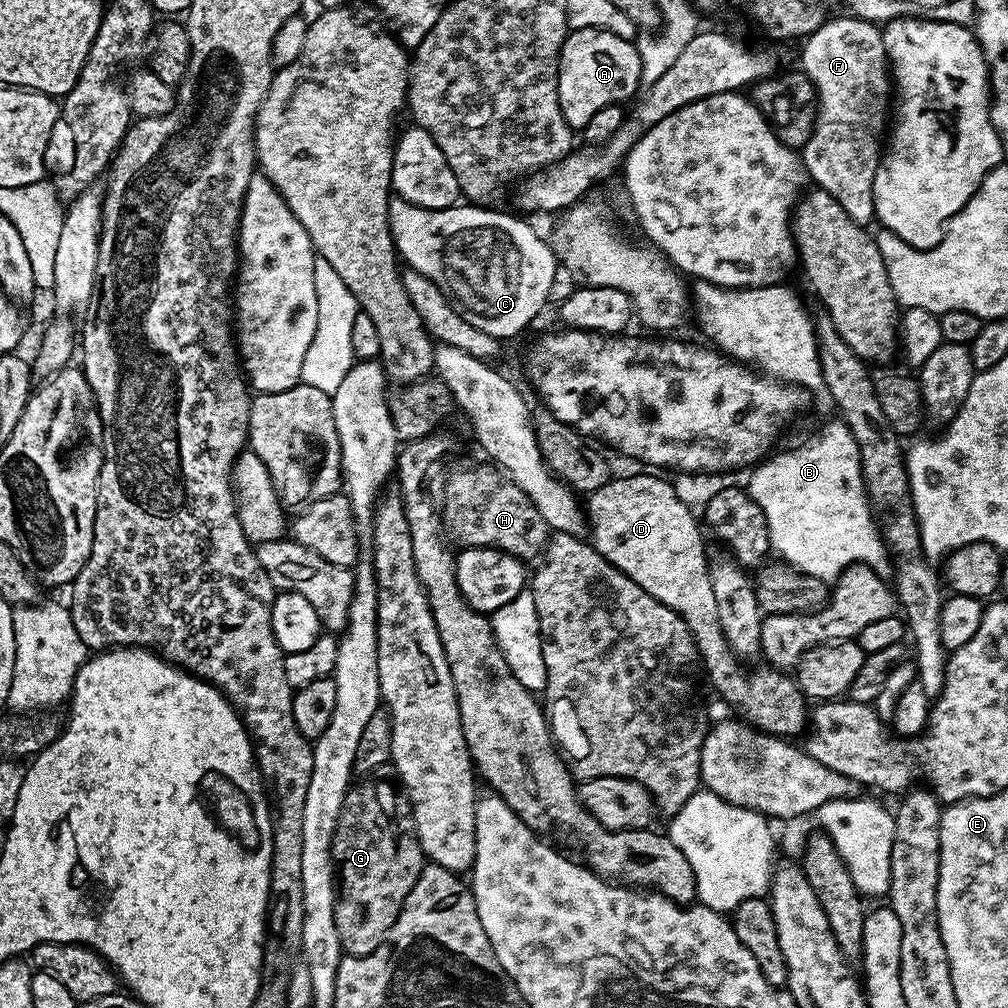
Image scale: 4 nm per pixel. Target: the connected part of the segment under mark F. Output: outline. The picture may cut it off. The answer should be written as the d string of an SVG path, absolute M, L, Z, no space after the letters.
M850 14L845 17L825 19L824 24L803 41L802 71L816 87L818 107L816 124L810 138L804 143L802 159L811 183L819 191L829 192L854 222L868 226L873 223L876 215L874 174L880 165L882 145L886 140L886 125L890 120L890 65L885 54L881 27Z

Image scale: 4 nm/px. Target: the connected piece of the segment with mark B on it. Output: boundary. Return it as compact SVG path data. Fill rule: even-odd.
M833 418L809 444L792 448L789 452L779 452L755 465L750 472L752 477L746 483L748 495L766 516L771 551L775 555L777 552L783 563L825 582L835 581L853 566L883 569L884 559L890 556L890 552L880 535L876 517L872 515L864 475L860 473L858 442L854 442L848 427Z

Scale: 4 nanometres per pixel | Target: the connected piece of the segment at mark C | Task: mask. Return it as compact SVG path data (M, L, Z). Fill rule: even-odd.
M399 198L389 199L388 202L388 225L392 228L392 242L396 245L396 251L408 263L407 267L414 272L420 272L423 276L428 276L435 280L436 284L444 291L445 296L460 309L461 316L470 322L478 330L486 330L486 334L497 338L504 336L516 336L540 311L544 308L544 303L548 300L548 295L552 292L552 287L556 284L556 268L558 269L558 257L552 251L552 245L547 239L544 240L527 224L524 220L519 220L516 216L511 216L508 212L495 212L492 206L481 206L471 202L460 202L455 206L446 208L420 208L416 204L411 204L408 200Z

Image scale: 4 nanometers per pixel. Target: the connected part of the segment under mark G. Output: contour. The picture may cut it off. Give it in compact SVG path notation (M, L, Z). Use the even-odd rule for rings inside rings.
M391 766L377 768L375 772L357 779L355 783L349 787L348 792L344 796L344 805L342 806L340 817L334 830L332 865L336 868L336 879L338 881L338 899L334 906L334 926L338 926L340 947L349 956L365 956L374 950L378 950L378 946L383 942L385 934L390 930L390 926L394 926L394 922L398 918L398 914L404 905L404 900L410 894L410 890L414 890L414 882L418 882L422 870L426 867L426 857L420 845L420 840L415 834L414 825L412 823L412 805L408 803L407 795L402 791L402 785L396 775L395 768Z

